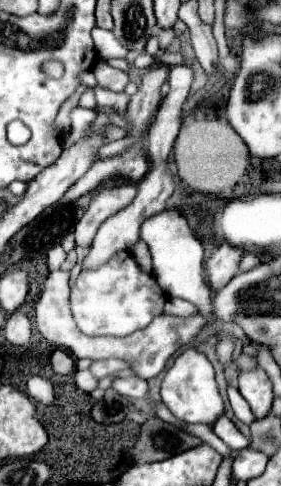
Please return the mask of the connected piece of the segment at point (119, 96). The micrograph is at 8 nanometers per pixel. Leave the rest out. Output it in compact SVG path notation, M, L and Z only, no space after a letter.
M99 86L93 92L97 98L97 106L123 106L123 108L127 108L129 96L123 92L111 92L111 90L105 90Z

